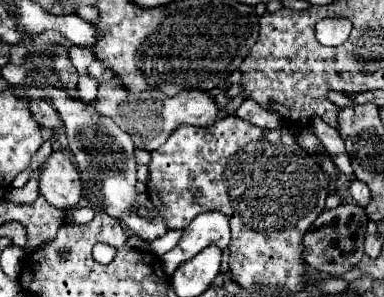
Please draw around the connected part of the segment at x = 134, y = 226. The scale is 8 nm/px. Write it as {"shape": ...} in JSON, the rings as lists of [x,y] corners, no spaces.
{"shape":[[[43,86],[45,94],[51,98],[53,106],[59,110],[65,130],[67,130],[67,142],[69,150],[73,152],[73,160],[79,166],[81,172],[81,184],[83,184],[83,198],[89,200],[93,208],[103,208],[111,218],[117,218],[125,224],[131,232],[141,236],[143,240],[151,242],[167,232],[167,226],[159,214],[159,210],[153,206],[149,196],[139,194],[135,190],[137,184],[137,162],[135,162],[135,144],[131,136],[121,130],[111,118],[105,118],[93,110],[93,106],[83,104],[81,100],[73,100],[65,94],[65,90]]]}

